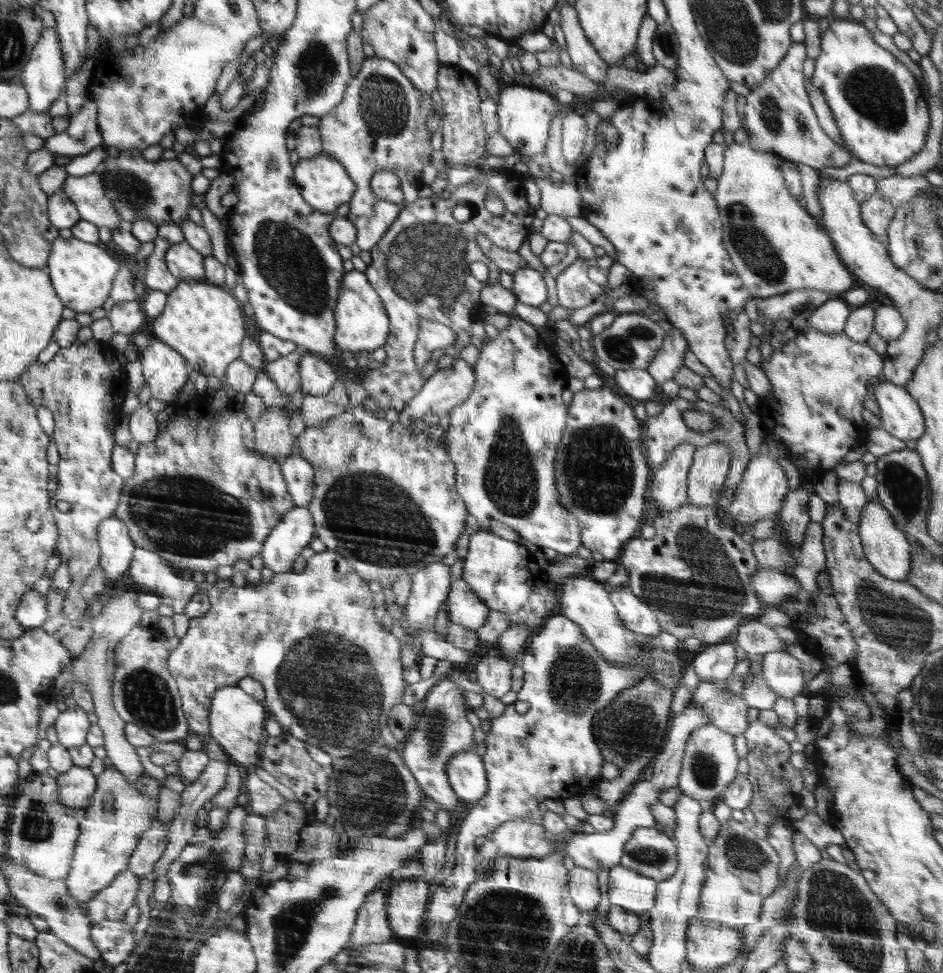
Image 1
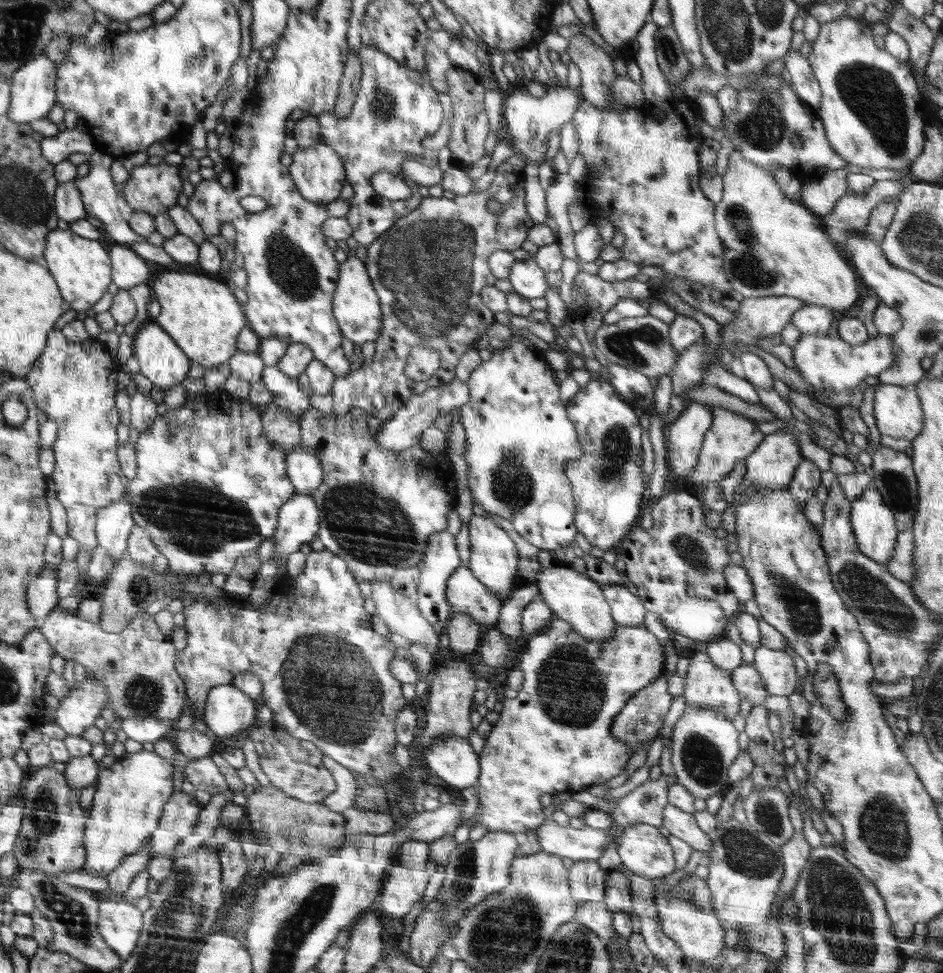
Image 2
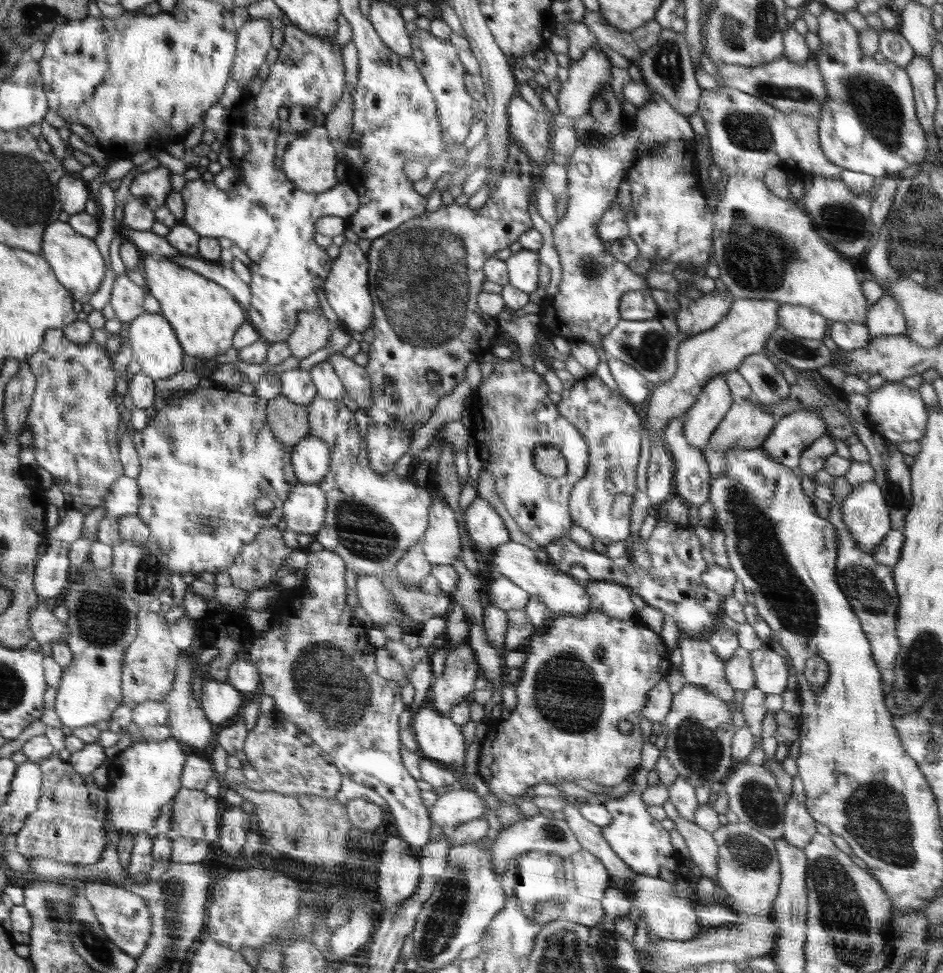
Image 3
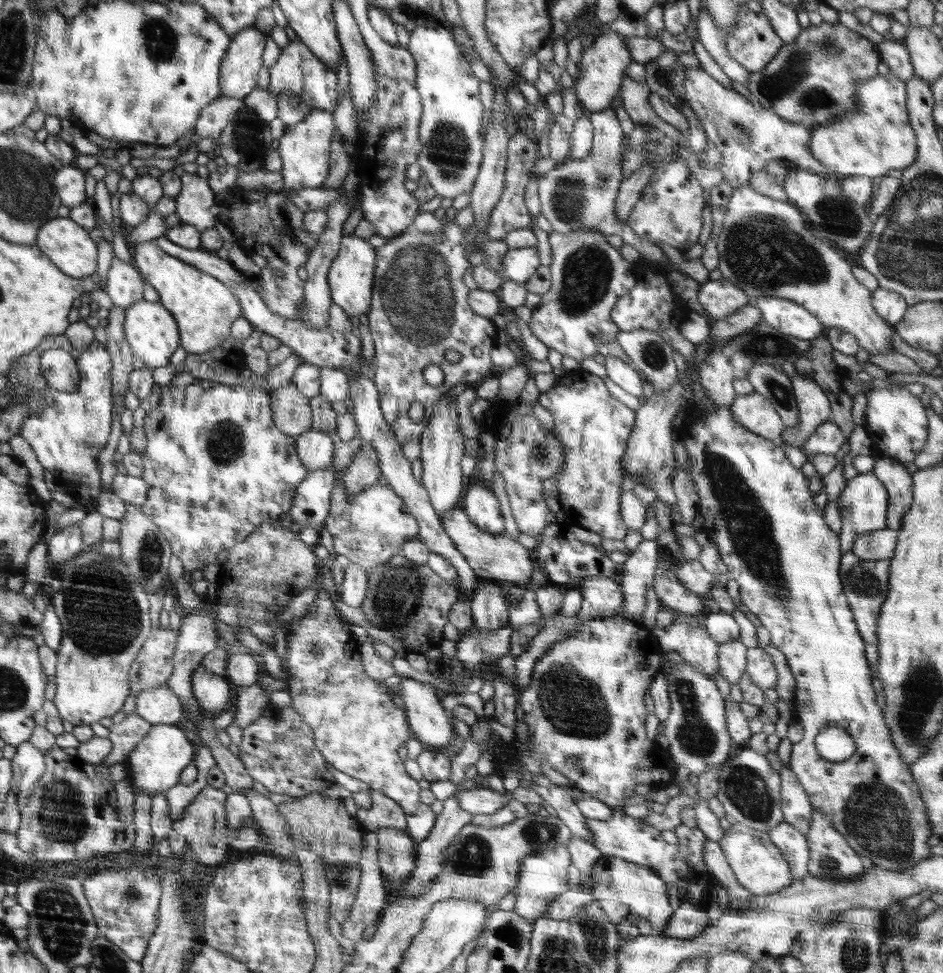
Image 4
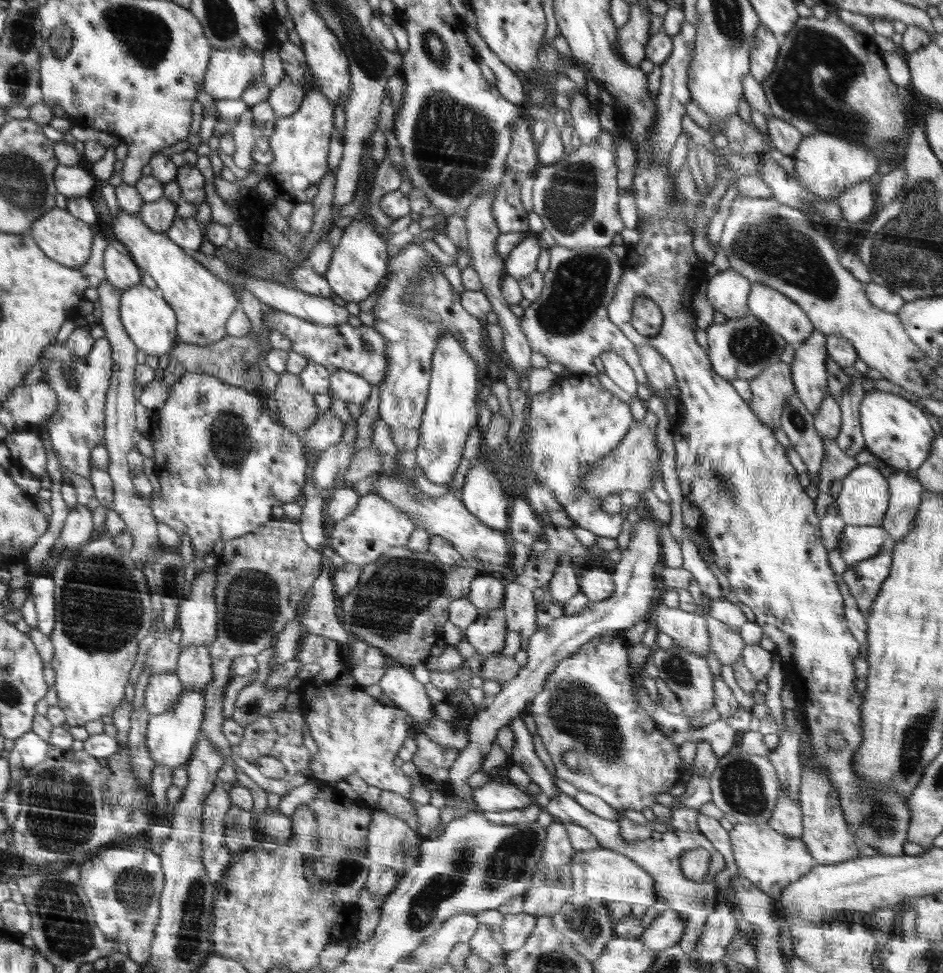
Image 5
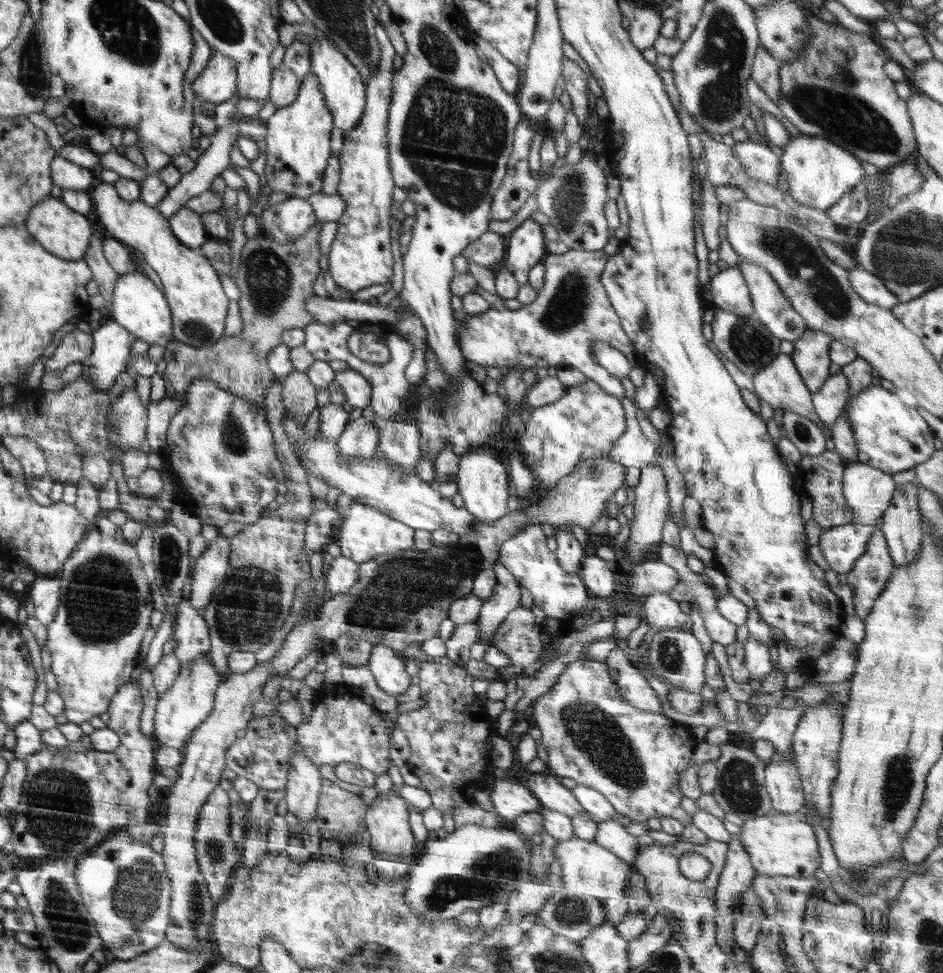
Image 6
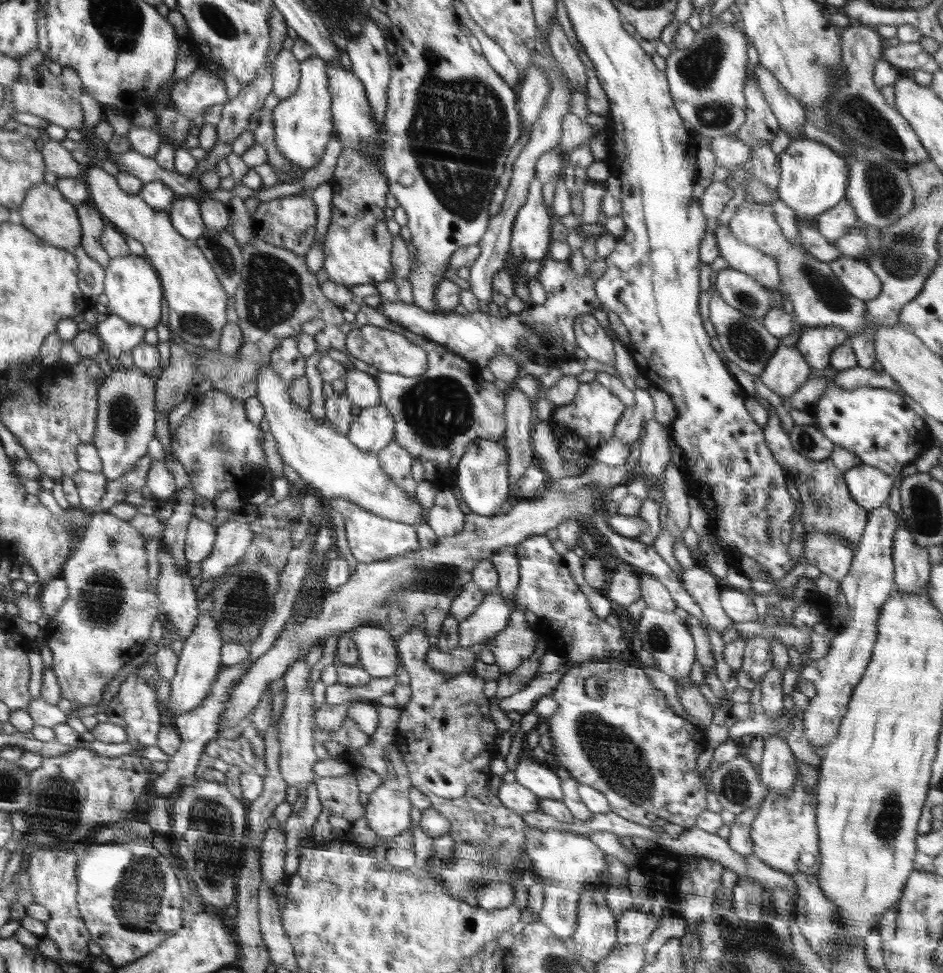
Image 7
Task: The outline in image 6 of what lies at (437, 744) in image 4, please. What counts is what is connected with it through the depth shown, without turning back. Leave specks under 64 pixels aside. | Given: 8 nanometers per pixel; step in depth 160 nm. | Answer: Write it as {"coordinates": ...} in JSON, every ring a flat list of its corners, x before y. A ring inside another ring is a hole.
{"coordinates":[[377,644,372,647,367,665,377,685,396,697,406,692,411,685,411,676,405,671,405,663,402,654,386,645]]}

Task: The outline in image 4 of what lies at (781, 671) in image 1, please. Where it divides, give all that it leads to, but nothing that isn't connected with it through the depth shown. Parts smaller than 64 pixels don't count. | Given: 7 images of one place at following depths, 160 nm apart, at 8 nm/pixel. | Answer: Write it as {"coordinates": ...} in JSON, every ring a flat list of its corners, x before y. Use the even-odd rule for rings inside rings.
{"coordinates":[[747,648,747,665,745,672,752,682,762,690,774,689,777,680,772,657,763,648]]}

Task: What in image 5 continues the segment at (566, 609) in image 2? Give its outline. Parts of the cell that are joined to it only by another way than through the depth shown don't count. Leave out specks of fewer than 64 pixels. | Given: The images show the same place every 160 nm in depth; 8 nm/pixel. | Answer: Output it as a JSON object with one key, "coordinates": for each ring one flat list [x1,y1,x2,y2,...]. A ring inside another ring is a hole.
{"coordinates":[[379,473,377,484,378,488,374,490,375,495,398,507,416,528,427,530,431,535,443,536,444,539,449,540,462,555,464,562,470,568,478,570,478,576,499,575,503,578,504,569,507,566,512,568,512,554,508,553,508,544,506,543,504,531,482,524,466,510,456,493,447,493,438,496,438,498,430,498,420,489,416,494,416,490,406,486,406,483,400,482,396,478,388,478,382,473]]}

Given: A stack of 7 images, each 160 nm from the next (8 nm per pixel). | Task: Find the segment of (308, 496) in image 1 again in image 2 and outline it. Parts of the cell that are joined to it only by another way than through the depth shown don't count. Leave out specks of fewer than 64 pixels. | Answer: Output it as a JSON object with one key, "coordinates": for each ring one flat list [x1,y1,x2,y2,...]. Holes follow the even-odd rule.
{"coordinates":[[296,446,286,456,286,476,296,494,311,494,322,485,322,466,310,447]]}

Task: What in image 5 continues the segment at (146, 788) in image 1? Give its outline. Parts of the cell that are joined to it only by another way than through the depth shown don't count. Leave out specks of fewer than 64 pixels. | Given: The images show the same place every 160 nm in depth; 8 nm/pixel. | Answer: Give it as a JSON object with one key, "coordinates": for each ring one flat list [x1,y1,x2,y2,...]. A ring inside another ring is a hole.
{"coordinates":[[186,689,181,692,176,706,151,716,147,724,146,744,152,760,156,765,171,767,184,766,193,756,196,744,200,739,201,727,205,719,205,697,196,689]]}

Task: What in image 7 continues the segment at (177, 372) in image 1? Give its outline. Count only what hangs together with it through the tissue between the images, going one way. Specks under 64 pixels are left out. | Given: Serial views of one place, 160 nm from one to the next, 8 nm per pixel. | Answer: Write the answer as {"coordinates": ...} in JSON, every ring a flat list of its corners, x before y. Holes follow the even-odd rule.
{"coordinates":[[128,252,125,255,111,258,104,272,103,293,109,300,107,306,109,314,122,317,132,324,142,325,146,330,156,328,156,324,160,320,160,310,162,310,162,283,158,278,157,269,152,268,144,258]]}

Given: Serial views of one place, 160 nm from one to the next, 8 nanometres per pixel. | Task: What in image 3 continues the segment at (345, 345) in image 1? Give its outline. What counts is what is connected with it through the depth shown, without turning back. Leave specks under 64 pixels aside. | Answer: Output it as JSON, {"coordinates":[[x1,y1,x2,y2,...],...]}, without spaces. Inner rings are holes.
{"coordinates":[[344,241,339,247,340,253,335,258,330,274,324,281,326,298,347,331,361,332,371,327,373,302,369,291,368,259,357,243]]}

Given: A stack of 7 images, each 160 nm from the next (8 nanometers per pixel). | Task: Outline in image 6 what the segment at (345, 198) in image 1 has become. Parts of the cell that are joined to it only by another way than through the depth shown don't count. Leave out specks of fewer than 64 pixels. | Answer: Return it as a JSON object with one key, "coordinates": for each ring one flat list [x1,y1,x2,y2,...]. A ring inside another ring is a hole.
{"coordinates":[[310,71,301,82,298,96,290,105,277,108,267,120,267,161,264,169,267,185,275,192,308,198,322,188,330,151,333,114,320,92,316,75]]}

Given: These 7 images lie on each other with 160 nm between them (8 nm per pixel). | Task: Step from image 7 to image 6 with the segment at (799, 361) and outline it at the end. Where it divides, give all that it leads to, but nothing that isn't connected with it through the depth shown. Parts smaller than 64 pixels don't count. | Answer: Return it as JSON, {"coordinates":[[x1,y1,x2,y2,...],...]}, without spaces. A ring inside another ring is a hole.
{"coordinates":[[781,353,760,372,752,376,757,395,774,410,790,410,809,418,818,425,826,440,832,438,826,424,822,424,814,406,811,392,804,384,793,358]]}

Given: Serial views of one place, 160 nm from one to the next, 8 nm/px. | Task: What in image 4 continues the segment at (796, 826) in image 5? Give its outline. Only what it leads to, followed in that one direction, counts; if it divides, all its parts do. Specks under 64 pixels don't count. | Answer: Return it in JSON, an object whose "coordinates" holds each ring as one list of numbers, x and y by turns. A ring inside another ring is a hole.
{"coordinates":[[780,821,769,832,770,840,780,849,791,868,793,882,802,880,809,874,809,846,806,837,788,822]]}

